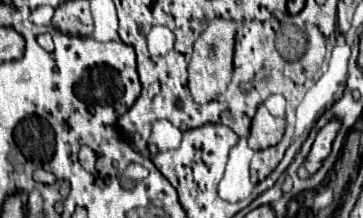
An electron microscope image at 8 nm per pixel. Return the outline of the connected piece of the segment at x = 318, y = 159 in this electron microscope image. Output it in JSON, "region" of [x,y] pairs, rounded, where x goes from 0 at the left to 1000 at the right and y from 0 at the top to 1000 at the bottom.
{"region":[[[909,546],[871,619],[871,647],[843,720],[843,766],[848,766],[848,794],[865,803],[882,766],[887,766],[887,739],[909,711],[909,683],[915,683],[915,656],[920,656],[920,628],[931,619],[937,601],[937,546]]]}

